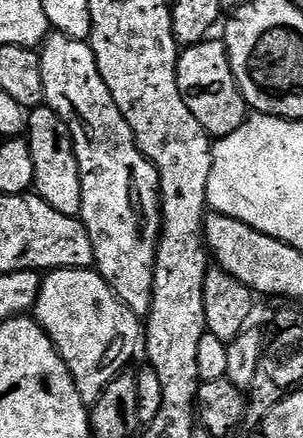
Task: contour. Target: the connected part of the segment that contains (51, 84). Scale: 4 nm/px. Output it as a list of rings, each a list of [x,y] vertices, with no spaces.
[[[54,32],[41,47],[40,57],[46,89],[45,105],[61,114],[74,141],[74,151],[82,177],[80,217],[94,245],[96,269],[126,307],[139,316],[149,315],[154,300],[154,261],[162,232],[162,196],[158,170],[135,144],[132,128],[124,120],[122,110],[116,104],[108,84],[104,84],[100,76],[96,56],[89,41]]]

